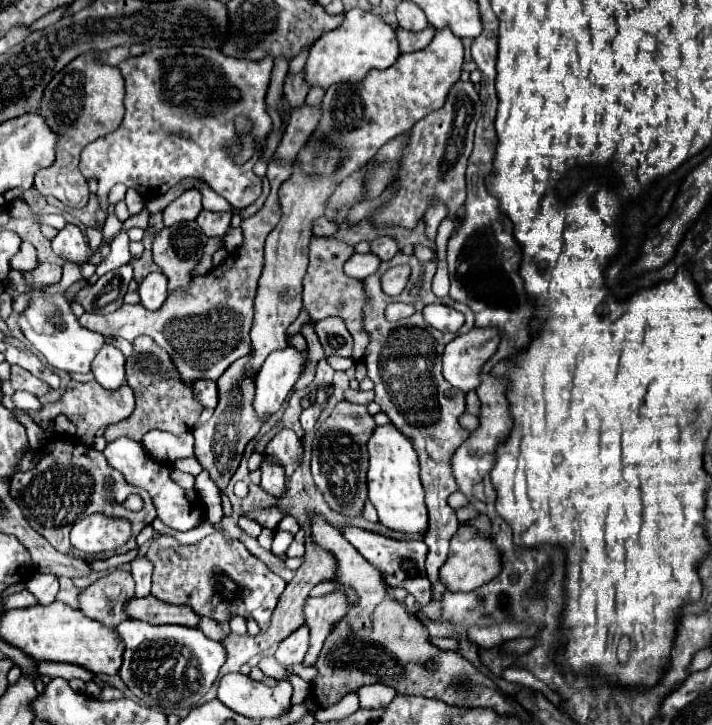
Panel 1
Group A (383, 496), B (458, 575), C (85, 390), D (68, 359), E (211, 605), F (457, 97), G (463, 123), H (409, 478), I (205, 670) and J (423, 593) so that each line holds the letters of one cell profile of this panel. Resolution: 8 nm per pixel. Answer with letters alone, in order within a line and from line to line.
A H
B
C
D
E
F G
I
J

